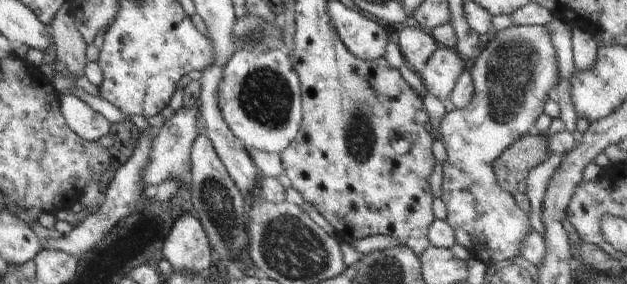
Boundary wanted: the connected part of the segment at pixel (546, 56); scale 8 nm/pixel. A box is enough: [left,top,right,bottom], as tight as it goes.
[439,25,560,267]

